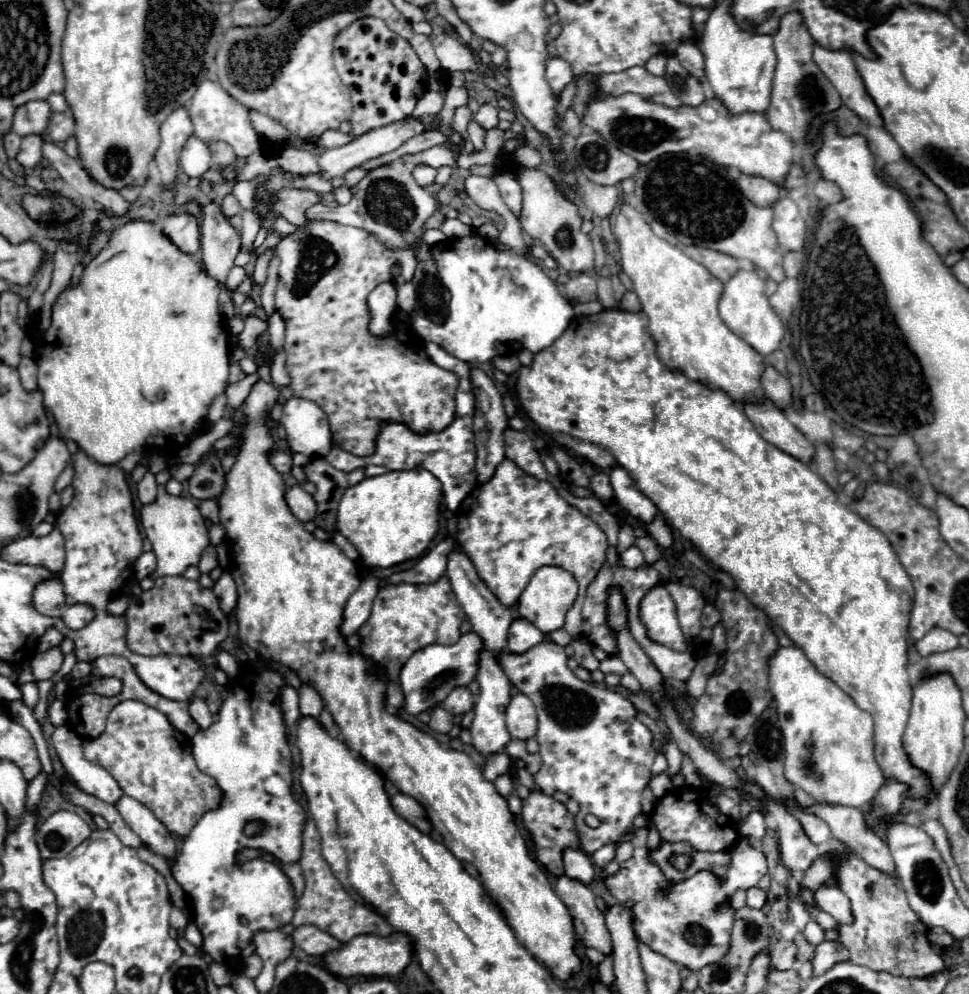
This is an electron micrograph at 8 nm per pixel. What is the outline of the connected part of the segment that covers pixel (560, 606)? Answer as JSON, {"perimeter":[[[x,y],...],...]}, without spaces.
{"perimeter":[[[542,566],[540,570],[534,572],[532,580],[528,582],[526,590],[522,592],[522,596],[518,600],[518,610],[520,610],[522,618],[532,622],[544,634],[550,634],[564,626],[566,612],[572,608],[576,596],[578,596],[578,582],[570,572],[566,572],[560,566]]]}

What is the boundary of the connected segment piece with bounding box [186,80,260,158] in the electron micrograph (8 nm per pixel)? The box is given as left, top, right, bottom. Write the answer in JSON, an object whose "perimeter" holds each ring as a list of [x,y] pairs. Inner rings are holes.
{"perimeter":[[[210,80],[200,82],[196,94],[186,104],[186,110],[188,110],[190,120],[194,124],[194,136],[200,138],[202,142],[224,140],[224,142],[232,144],[236,156],[240,156],[240,158],[246,158],[258,150],[260,136],[256,134],[256,130],[250,124],[248,108],[240,106],[240,102],[236,102],[224,88],[220,88],[220,84],[210,82]]]}

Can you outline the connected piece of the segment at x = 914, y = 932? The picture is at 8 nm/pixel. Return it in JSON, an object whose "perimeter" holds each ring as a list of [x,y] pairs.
{"perimeter":[[[838,840],[830,842],[830,856],[834,860],[838,888],[852,902],[854,924],[838,928],[838,942],[850,952],[850,960],[854,964],[868,966],[878,972],[890,972],[894,976],[906,978],[924,978],[936,974],[944,968],[944,958],[934,952],[928,942],[928,928],[912,914],[908,906],[906,894],[900,886],[898,876],[886,876],[880,870],[868,866],[862,858],[858,858],[848,846]]]}

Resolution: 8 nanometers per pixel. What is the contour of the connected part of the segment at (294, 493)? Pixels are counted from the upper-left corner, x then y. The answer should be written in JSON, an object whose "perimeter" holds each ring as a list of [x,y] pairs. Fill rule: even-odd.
{"perimeter":[[[292,486],[288,492],[286,492],[286,502],[292,510],[292,514],[302,520],[302,522],[310,522],[314,520],[316,516],[316,502],[314,498],[302,490],[302,486]]]}

